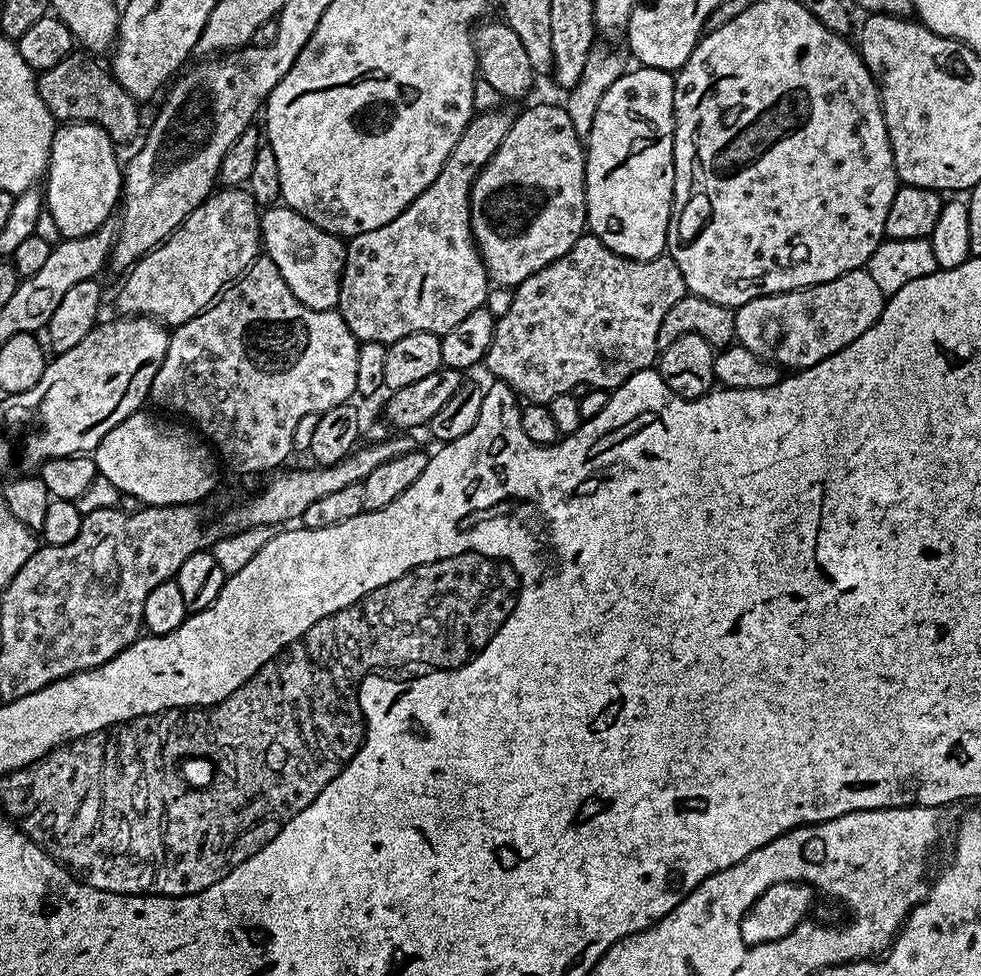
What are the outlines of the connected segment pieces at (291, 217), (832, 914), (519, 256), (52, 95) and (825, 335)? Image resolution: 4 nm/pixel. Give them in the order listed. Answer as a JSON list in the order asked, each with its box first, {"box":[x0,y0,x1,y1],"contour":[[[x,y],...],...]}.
[{"box":[260,206,346,310],"contour":[[[268,206],[263,209],[260,218],[260,242],[263,251],[274,262],[274,266],[278,266],[278,274],[286,278],[286,286],[290,286],[294,298],[298,298],[302,306],[310,310],[333,310],[339,305],[340,279],[344,269],[344,249],[346,247],[341,237],[314,226],[314,222],[302,218],[302,214],[298,214],[293,208]]]},{"box":[738,878,856,946],"contour":[[[788,878],[786,886],[780,886],[774,892],[768,892],[762,898],[762,902],[756,906],[756,910],[746,914],[738,924],[744,926],[744,938],[750,944],[760,942],[760,940],[768,940],[768,946],[782,942],[790,936],[796,936],[796,932],[802,926],[814,926],[816,930],[830,926],[832,928],[830,932],[840,932],[840,930],[848,930],[856,920],[854,908],[846,900],[848,898],[842,898],[840,904],[828,906],[824,896],[822,896],[820,884],[806,880],[806,878]]]},{"box":[470,104,588,286],"contour":[[[532,104],[524,113],[517,115],[513,119],[512,125],[508,127],[506,138],[502,138],[502,146],[490,158],[490,162],[478,174],[478,178],[472,184],[472,195],[470,197],[470,207],[472,210],[472,237],[476,240],[476,249],[480,251],[480,256],[484,260],[484,265],[488,271],[488,279],[496,286],[515,286],[520,284],[530,274],[542,270],[550,262],[562,258],[578,242],[578,238],[585,235],[588,211],[586,210],[586,194],[584,193],[584,153],[585,145],[582,138],[574,130],[574,122],[570,122],[570,114],[567,107],[556,104]]]},{"box":[37,50,141,146],"contour":[[[84,50],[69,52],[62,62],[58,62],[58,66],[37,75],[38,94],[42,102],[46,102],[46,110],[50,110],[53,120],[97,124],[106,130],[106,134],[110,134],[113,144],[123,146],[141,135],[141,105],[116,81],[111,71],[105,65],[103,68],[96,60],[99,59],[95,55]]]},{"box":[734,270,886,369],"contour":[[[867,270],[847,272],[812,288],[759,296],[746,302],[734,312],[735,339],[755,356],[771,360],[781,369],[809,368],[850,346],[854,338],[866,334],[882,314],[885,303],[886,297]]]}]

